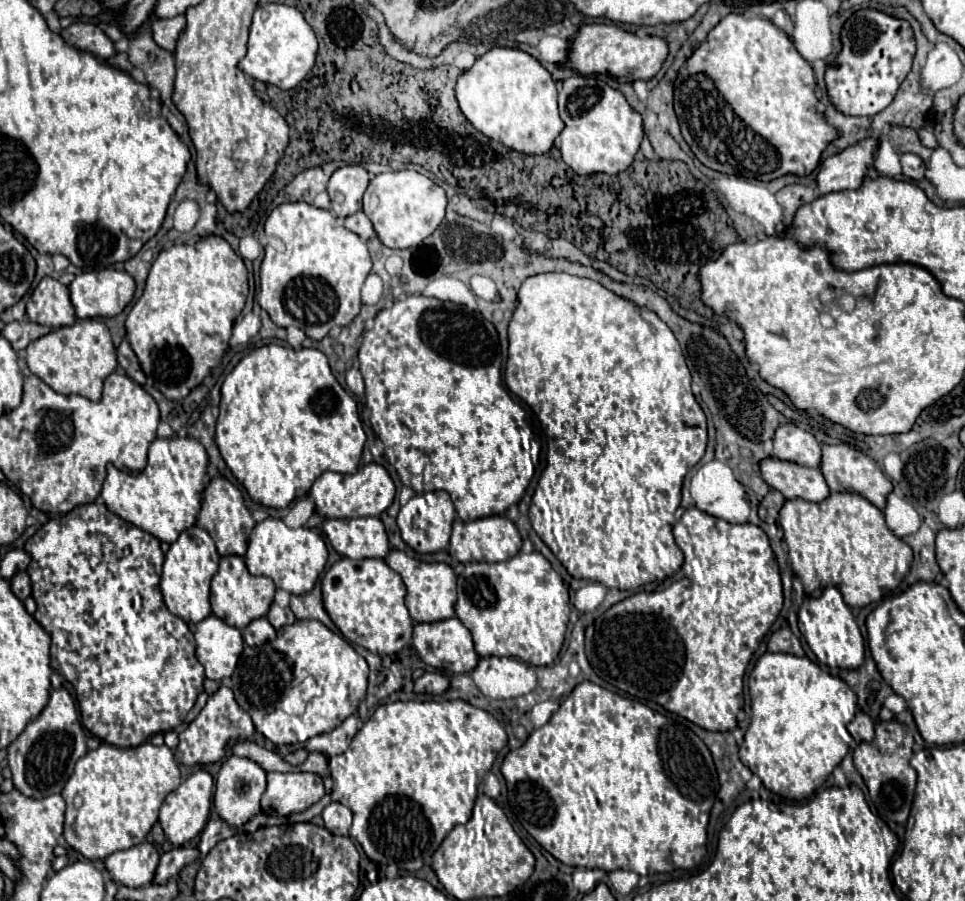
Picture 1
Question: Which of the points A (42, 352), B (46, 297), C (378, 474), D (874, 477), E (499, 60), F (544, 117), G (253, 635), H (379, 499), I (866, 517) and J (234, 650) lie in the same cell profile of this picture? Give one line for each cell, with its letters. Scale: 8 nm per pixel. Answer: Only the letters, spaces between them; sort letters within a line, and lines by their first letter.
A
B
C H
D
E F
G
I
J

